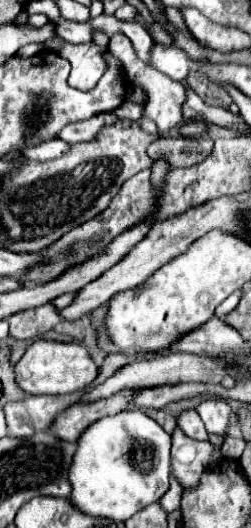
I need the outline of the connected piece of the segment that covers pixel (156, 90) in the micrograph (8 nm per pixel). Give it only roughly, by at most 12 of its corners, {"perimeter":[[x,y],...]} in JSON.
{"perimeter":[[125,34],[109,50],[147,94],[145,116],[159,132],[183,122],[185,88],[135,56]]}

